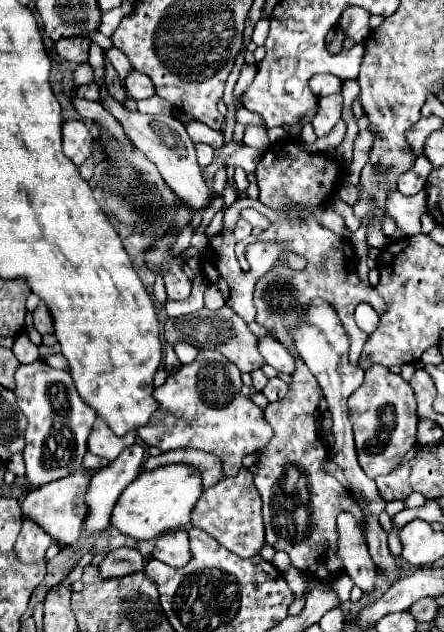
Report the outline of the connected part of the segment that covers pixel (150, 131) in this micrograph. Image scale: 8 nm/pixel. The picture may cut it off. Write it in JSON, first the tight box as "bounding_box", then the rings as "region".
{"bounding_box":[89,43,209,211],"region":[[[91,43],[89,49],[89,63],[95,67],[95,83],[101,89],[101,97],[99,103],[123,125],[123,129],[127,131],[127,137],[131,137],[131,141],[135,143],[135,147],[139,151],[143,151],[161,171],[161,177],[167,181],[167,185],[193,209],[193,211],[203,211],[209,205],[209,187],[203,179],[203,175],[199,173],[199,163],[197,163],[197,155],[195,155],[195,145],[189,139],[183,123],[171,115],[149,115],[149,113],[141,113],[141,111],[131,111],[127,109],[121,101],[115,101],[109,91],[107,85],[103,81],[103,49],[97,43]]]}

